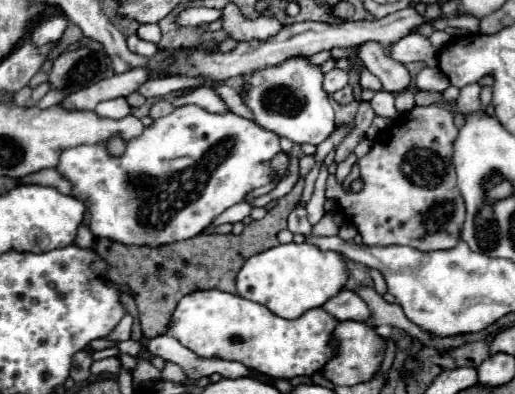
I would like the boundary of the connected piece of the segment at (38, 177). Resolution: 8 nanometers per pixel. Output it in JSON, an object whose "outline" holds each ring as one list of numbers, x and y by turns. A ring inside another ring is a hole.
{"outline":[[45,168,33,174,27,174,23,178,19,178,17,182,25,182,25,184,39,184,39,186,53,186,57,188,61,194,71,194,71,184,59,176,59,172,55,168]]}

